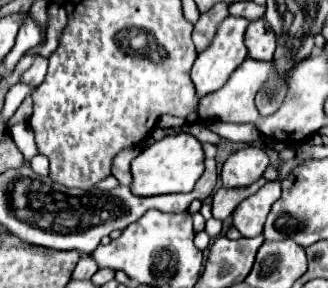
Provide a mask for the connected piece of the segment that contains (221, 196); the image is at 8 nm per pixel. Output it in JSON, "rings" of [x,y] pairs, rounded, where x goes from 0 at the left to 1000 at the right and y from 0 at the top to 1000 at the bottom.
{"rings":[[[793,615],[793,628],[768,635],[762,649],[738,649],[738,656],[689,656],[689,649],[671,649],[652,677],[646,677],[646,753],[652,760],[695,760],[707,747],[707,733],[720,726],[720,712],[732,698],[744,698],[750,684],[774,677],[799,642],[811,635],[805,615]]]}

